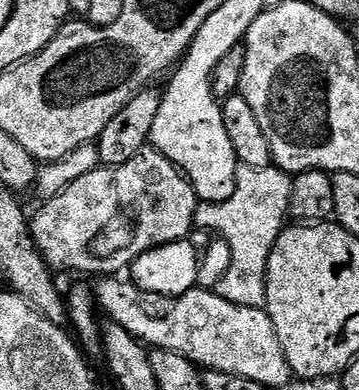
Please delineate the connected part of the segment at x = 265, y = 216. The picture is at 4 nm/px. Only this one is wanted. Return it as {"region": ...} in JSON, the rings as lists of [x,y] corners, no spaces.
{"region":[[[271,165],[264,169],[252,169],[251,167],[239,166],[238,188],[228,201],[223,203],[199,202],[198,212],[194,218],[199,228],[207,227],[210,231],[219,231],[226,238],[230,246],[230,268],[222,275],[222,280],[216,284],[216,290],[220,297],[224,297],[233,303],[239,303],[245,307],[266,306],[266,266],[268,257],[280,237],[283,227],[287,226],[290,213],[290,184],[291,176],[287,172],[278,170]]]}

